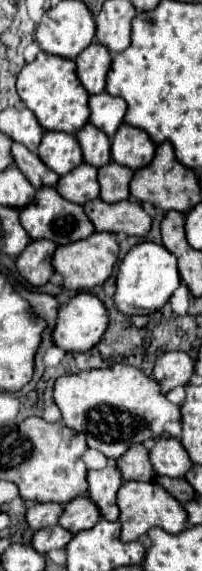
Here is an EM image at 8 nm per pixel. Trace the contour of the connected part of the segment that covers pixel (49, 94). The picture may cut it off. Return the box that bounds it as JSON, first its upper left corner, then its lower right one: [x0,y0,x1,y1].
[18,52,90,134]

